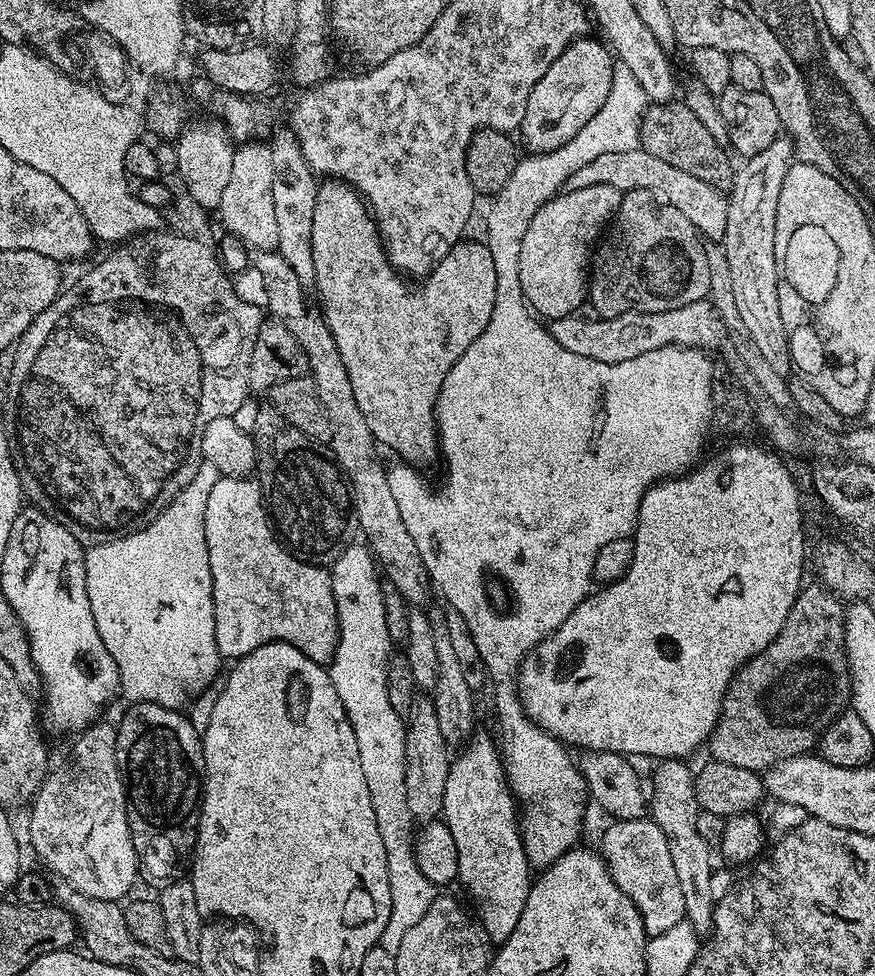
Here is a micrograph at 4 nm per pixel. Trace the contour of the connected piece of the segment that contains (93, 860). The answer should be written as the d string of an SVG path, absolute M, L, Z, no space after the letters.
M97 722L85 728L83 732L75 737L76 740L72 744L72 749L68 752L64 764L60 764L51 769L48 775L44 777L43 784L40 785L39 792L36 793L31 801L32 817L28 820L28 836L32 839L32 848L40 855L40 860L49 868L47 871L53 877L59 878L63 883L70 885L74 890L78 890L82 894L86 894L90 898L102 898L103 900L123 901L123 896L132 888L132 883L138 880L138 865L136 862L136 851L134 850L134 842L130 834L130 826L128 825L128 793L126 791L126 781L122 775L122 766L116 757L116 729L110 723Z

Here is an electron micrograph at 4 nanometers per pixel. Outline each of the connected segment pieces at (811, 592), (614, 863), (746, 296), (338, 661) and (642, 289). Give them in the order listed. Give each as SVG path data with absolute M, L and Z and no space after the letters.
M813 582L809 588L808 585L801 587L800 595L796 597L794 606L790 610L790 614L786 618L782 630L778 630L778 638L774 638L774 642L770 642L770 646L766 646L766 650L762 650L754 658L746 661L736 671L736 675L732 677L730 686L724 695L718 722L714 726L711 736L708 737L706 752L709 752L707 755L711 759L718 762L726 762L729 766L742 766L742 770L763 773L765 768L774 766L786 758L794 758L795 756L803 756L811 753L819 745L820 735L839 718L841 712L849 707L852 699L852 675L848 672L848 655L844 652L845 611L846 608L842 603L841 597L837 596L834 592L829 592L827 588L821 586L819 583Z
M651 818L612 822L604 832L602 855L618 890L638 906L649 937L664 933L685 919L682 886L674 870L674 858L670 858L666 834Z
M781 134L762 150L762 154L754 154L743 161L744 164L735 169L730 191L727 193L728 209L726 210L726 234L722 241L722 251L726 262L730 266L730 278L734 285L734 302L738 306L738 314L742 318L754 346L766 363L778 370L783 377L793 371L792 355L788 345L788 331L782 318L782 310L778 306L778 266L774 258L774 230L776 229L776 211L778 210L778 194L782 194L782 182L786 178L789 168L794 163L792 141L787 135Z
M353 542L331 565L330 571L340 627L330 675L334 690L338 690L338 698L342 698L342 706L354 726L354 738L358 738L358 750L354 756L362 762L362 774L366 774L366 787L370 790L370 803L374 806L374 822L378 822L378 834L382 834L382 846L386 850L390 922L386 922L386 930L382 930L379 947L394 954L404 936L404 929L409 928L414 919L412 879L418 876L414 828L412 832L414 817L406 806L404 793L406 724L386 698L386 670L394 643L384 628L383 592L380 589L381 581L376 578L378 564L371 551L363 543Z
M646 190L623 193L618 210L590 264L590 308L592 304L596 311L593 313L597 317L609 320L618 318L618 314L658 314L662 310L678 310L678 306L690 306L690 302L698 302L708 296L708 254L709 249L700 233L692 227L690 218L685 218L679 210L674 210L674 206L658 202L654 194Z

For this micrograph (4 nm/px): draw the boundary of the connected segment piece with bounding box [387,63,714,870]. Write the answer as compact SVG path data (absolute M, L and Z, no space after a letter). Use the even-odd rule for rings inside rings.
M621 63L616 64L614 70L614 82L610 90L610 98L602 102L602 110L566 142L566 146L558 146L558 150L549 152L538 152L528 154L517 159L514 166L514 174L510 174L510 182L502 186L495 196L491 197L488 208L488 217L484 220L483 239L488 245L490 254L494 258L494 274L498 274L498 290L494 294L494 314L490 314L490 322L486 322L486 330L466 346L462 358L454 362L454 366L446 374L442 382L442 390L436 399L436 430L440 442L439 455L444 460L444 485L435 492L422 477L413 465L403 462L396 462L396 465L387 469L388 485L390 494L394 494L394 502L398 502L398 514L402 514L402 522L406 530L410 530L410 538L418 546L418 554L426 566L431 583L448 599L448 604L460 615L460 620L464 623L464 628L468 631L468 636L472 639L472 644L476 647L476 652L480 655L480 660L484 663L484 668L488 671L490 679L496 683L496 724L500 727L498 735L498 747L504 761L504 775L508 786L512 790L513 797L525 800L530 807L522 812L522 835L524 837L524 849L528 855L529 865L533 869L543 870L551 866L562 854L566 854L581 843L580 831L584 828L584 803L589 803L588 784L584 781L584 775L580 773L579 767L574 763L573 753L569 751L560 741L554 739L549 732L543 732L531 718L524 713L524 707L520 701L520 694L516 690L516 674L520 670L520 663L524 660L532 649L536 648L543 640L552 635L566 618L570 618L573 610L584 601L593 591L594 581L592 571L594 570L594 558L598 558L598 550L606 546L606 542L623 540L631 537L636 527L636 511L640 509L640 503L644 497L644 491L651 488L660 480L667 480L673 476L679 476L691 469L693 465L701 459L704 448L704 435L710 432L710 421L712 419L712 407L710 406L710 386L712 385L713 361L708 361L709 353L698 348L677 348L675 344L668 344L664 348L646 350L646 354L632 356L626 362L617 364L607 364L598 362L590 358L582 358L578 354L570 354L551 334L547 327L534 315L528 307L522 286L518 282L518 258L522 254L522 238L526 238L526 230L530 230L530 222L534 214L538 214L540 207L553 200L558 193L567 185L570 174L574 170L586 166L594 158L599 158L602 154L610 154L614 150L634 150L640 147L640 123L644 117L645 108L649 107L650 101L638 83L638 78L626 70L626 66ZM493 572L496 576L501 576L508 583L508 588L512 591L512 600L516 603L516 612L488 612L488 588L484 585L484 575Z

